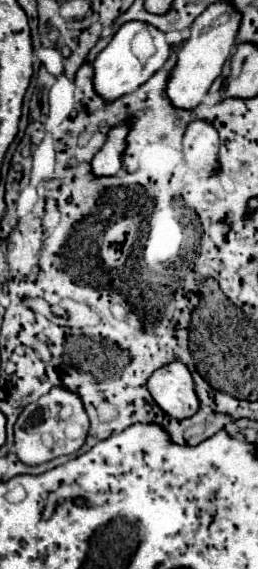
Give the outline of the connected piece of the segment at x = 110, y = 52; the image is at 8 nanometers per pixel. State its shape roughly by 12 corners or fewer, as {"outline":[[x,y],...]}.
{"outline":[[127,22],[93,68],[107,102],[139,88],[163,64],[139,64],[129,44],[145,22]]}

